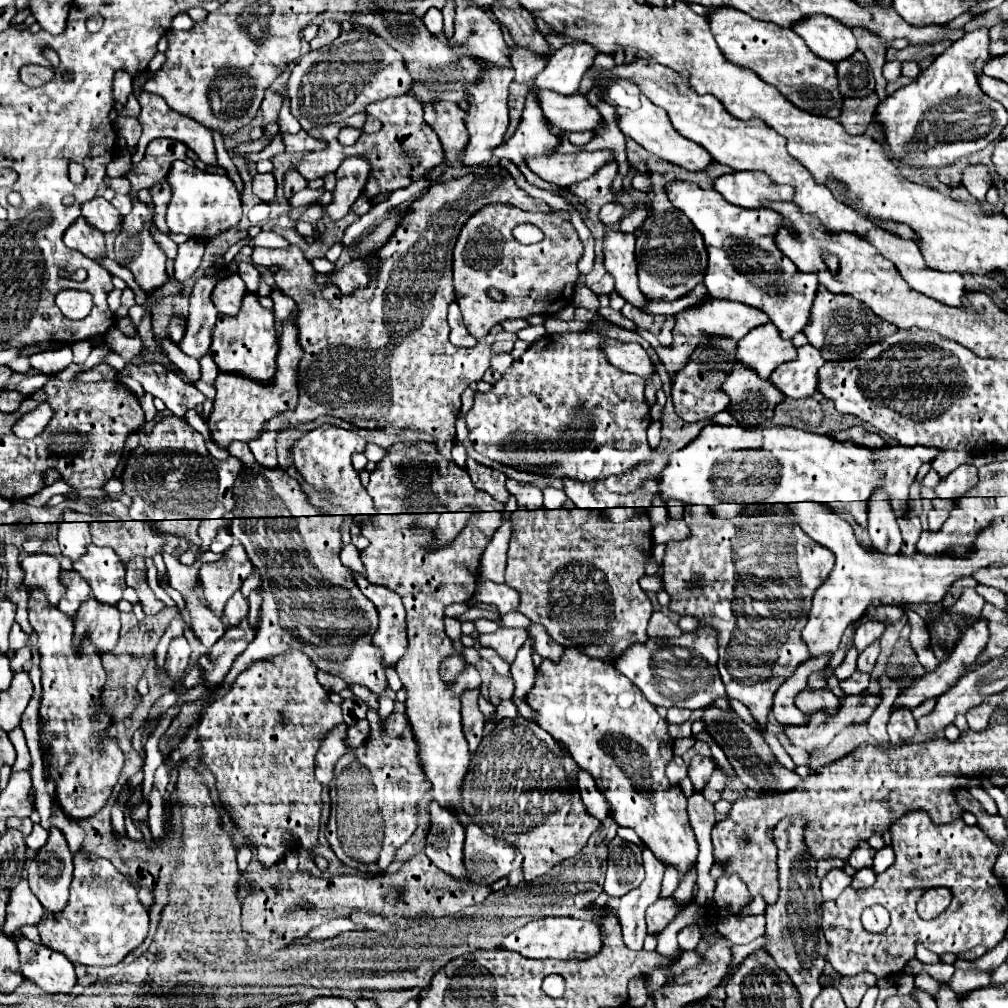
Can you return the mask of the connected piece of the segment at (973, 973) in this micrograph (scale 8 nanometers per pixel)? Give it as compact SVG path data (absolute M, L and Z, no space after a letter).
M956 970L954 976L946 982L948 988L952 988L956 992L956 996L960 998L960 994L968 994L968 990L976 990L976 986L988 986L990 984L990 972L978 972L978 970Z

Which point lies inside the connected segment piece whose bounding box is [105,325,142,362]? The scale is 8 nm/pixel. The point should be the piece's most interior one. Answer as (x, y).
(127, 347)

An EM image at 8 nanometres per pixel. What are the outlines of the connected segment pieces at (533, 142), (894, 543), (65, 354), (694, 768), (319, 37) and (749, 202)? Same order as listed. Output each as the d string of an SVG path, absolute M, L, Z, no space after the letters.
M532 92L526 98L526 108L524 108L522 122L520 122L516 134L510 140L506 140L502 146L498 146L494 150L494 156L496 158L508 158L510 162L514 162L530 184L544 188L544 190L550 190L554 194L572 196L566 188L558 188L554 184L544 182L542 178L536 178L536 174L532 174L532 170L528 170L528 166L524 162L526 156L540 156L540 154L556 152L554 148L558 144L560 144L560 138L548 128L546 118L544 118L540 104L536 100L536 92Z
M878 492L870 500L870 510L868 510L868 534L872 540L872 550L882 552L882 554L900 554L900 528L898 520L892 514L890 508L890 498L884 492Z
M62 346L58 350L46 350L46 352L38 352L34 356L28 358L30 366L40 372L40 374L56 374L60 370L64 370L70 362L72 362L72 354L68 346Z
M694 756L694 758L690 760L688 776L690 776L690 780L694 782L696 792L702 790L704 782L710 778L710 774L714 772L714 768L716 768L716 764L714 764L712 758L706 758L706 756Z
M324 20L324 22L318 26L318 34L316 34L316 38L310 42L310 48L312 48L312 50L322 48L324 44L330 44L332 40L336 40L338 34L340 34L340 22L336 22L336 20Z
M732 172L714 178L714 188L730 203L742 208L762 208L764 202L776 200L792 200L794 190L790 186L778 186L764 174L748 174L748 172Z

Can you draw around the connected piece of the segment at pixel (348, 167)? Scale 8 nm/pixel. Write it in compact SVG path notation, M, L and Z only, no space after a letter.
M346 158L342 166L336 170L336 186L332 190L332 202L326 206L330 222L342 220L356 198L364 190L364 182L368 180L370 166L364 158Z

